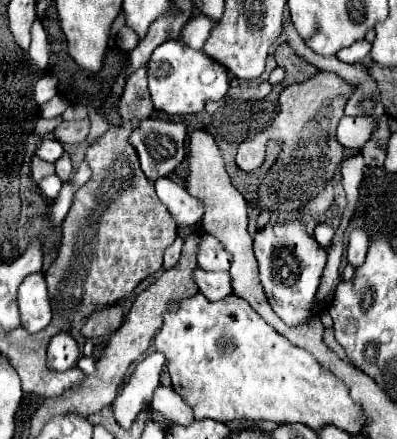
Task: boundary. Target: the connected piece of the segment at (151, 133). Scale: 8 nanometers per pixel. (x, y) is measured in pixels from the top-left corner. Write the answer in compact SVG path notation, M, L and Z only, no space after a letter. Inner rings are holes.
M145 119L129 137L129 145L137 151L141 169L149 181L157 181L173 173L187 157L187 125L165 119Z

